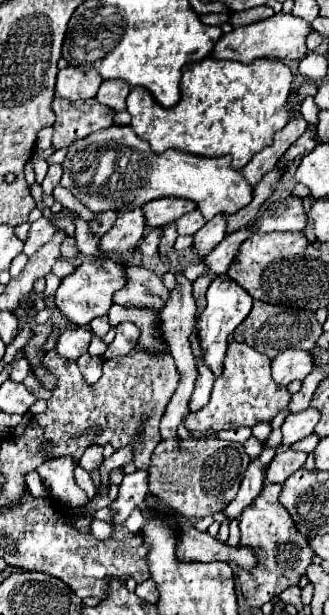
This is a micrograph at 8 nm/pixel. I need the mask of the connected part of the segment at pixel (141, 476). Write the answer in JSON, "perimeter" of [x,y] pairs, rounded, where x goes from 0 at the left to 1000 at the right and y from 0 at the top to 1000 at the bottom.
{"perimeter":[[[416,764],[404,771],[380,771],[356,813],[331,823],[343,833],[343,852],[374,852],[410,823],[435,823],[447,807],[447,764]]]}

